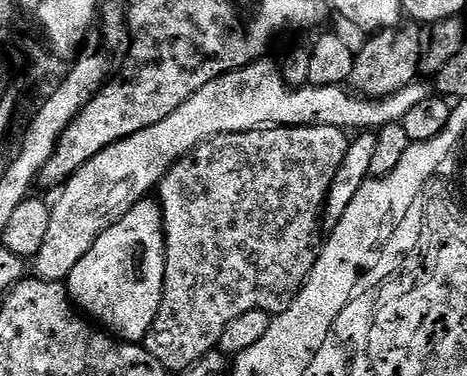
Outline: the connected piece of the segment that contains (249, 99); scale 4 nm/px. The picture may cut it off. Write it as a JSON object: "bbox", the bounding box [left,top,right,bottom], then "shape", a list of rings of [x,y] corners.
{"bbox":[33,57,429,282],"shape":[[[265,57],[260,62],[249,64],[245,68],[237,68],[233,72],[229,72],[220,78],[214,78],[209,84],[205,84],[205,88],[201,88],[197,92],[193,92],[193,96],[189,96],[189,100],[185,100],[185,104],[181,104],[181,108],[177,108],[177,112],[173,112],[169,116],[165,116],[165,120],[161,120],[157,124],[153,124],[149,128],[145,128],[141,132],[137,132],[133,136],[129,136],[125,140],[121,140],[117,144],[107,146],[97,156],[93,156],[86,164],[77,171],[72,178],[58,191],[59,199],[53,202],[51,206],[51,219],[49,220],[49,232],[45,236],[45,244],[41,244],[41,252],[37,252],[37,256],[33,259],[34,277],[44,278],[46,282],[63,282],[71,274],[73,268],[77,268],[81,256],[85,256],[89,252],[89,248],[93,248],[93,244],[104,234],[110,226],[117,224],[117,220],[121,220],[121,216],[125,216],[125,212],[129,212],[138,202],[144,201],[148,197],[147,194],[156,189],[159,183],[163,181],[163,177],[169,173],[172,166],[176,162],[183,161],[184,158],[190,155],[191,151],[196,150],[203,142],[208,142],[210,138],[216,138],[222,134],[240,134],[241,132],[249,132],[250,130],[262,130],[264,128],[274,128],[277,126],[328,126],[329,128],[337,128],[344,132],[378,132],[383,126],[388,126],[394,122],[402,122],[403,117],[409,113],[412,108],[417,108],[417,104],[421,104],[429,96],[429,90],[422,86],[419,80],[410,82],[405,88],[401,88],[397,92],[393,92],[384,98],[364,98],[358,93],[352,92],[350,89],[343,86],[313,86],[304,84],[298,88],[287,85],[283,81],[283,71],[278,65],[271,63],[270,57]]]}

